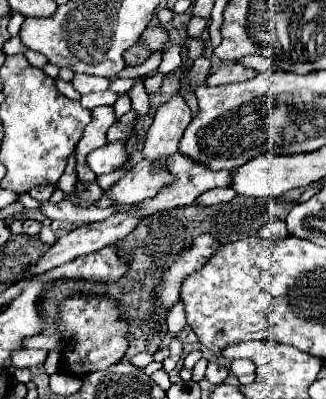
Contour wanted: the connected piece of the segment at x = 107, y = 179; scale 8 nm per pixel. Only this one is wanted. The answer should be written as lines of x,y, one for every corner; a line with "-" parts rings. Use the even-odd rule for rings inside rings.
128,158
126,163
120,169
118,169
112,173
97,176
98,185
103,190
108,189
110,186
112,186
112,184
116,183
128,172
128,170
130,169
129,164
130,164
130,160

